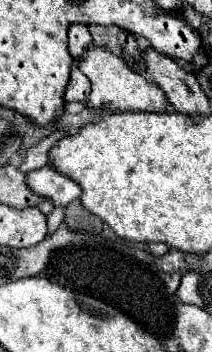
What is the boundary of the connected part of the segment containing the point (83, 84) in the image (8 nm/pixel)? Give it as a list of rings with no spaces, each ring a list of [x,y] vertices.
[[[73,66],[71,70],[71,80],[65,88],[65,102],[85,102],[89,96],[89,78]]]

